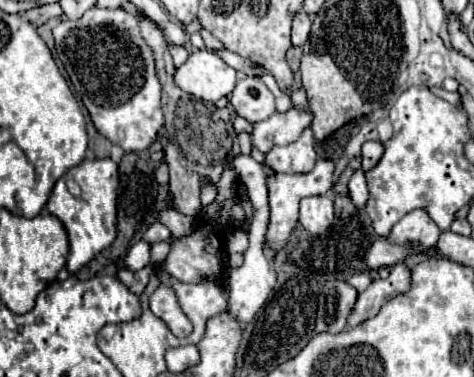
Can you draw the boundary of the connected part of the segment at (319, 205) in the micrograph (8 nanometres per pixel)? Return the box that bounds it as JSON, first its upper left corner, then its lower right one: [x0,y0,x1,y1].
[300,196,334,234]

